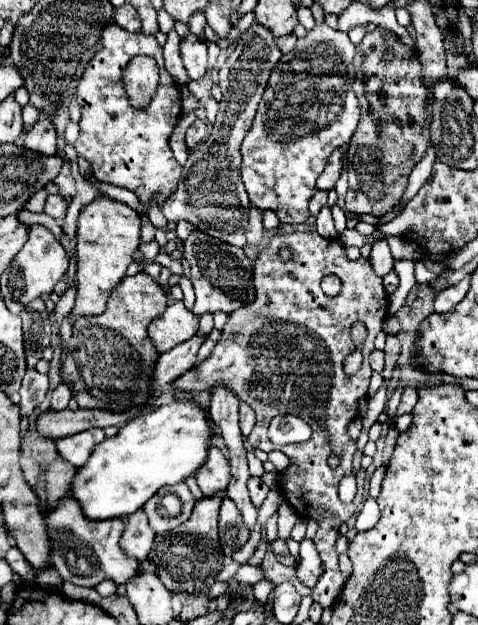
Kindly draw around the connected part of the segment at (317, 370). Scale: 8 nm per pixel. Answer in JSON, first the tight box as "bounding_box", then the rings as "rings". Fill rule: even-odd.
{"bounding_box":[172,232,388,608],"rings":[[[294,232],[276,234],[270,238],[258,258],[254,260],[254,284],[258,296],[254,304],[232,312],[222,328],[222,340],[216,342],[212,354],[190,368],[184,376],[172,382],[174,392],[202,392],[218,386],[230,388],[230,392],[246,402],[258,420],[258,432],[248,438],[252,448],[264,452],[282,450],[290,464],[278,476],[278,486],[284,500],[302,518],[318,522],[314,544],[326,566],[322,578],[312,590],[312,600],[322,608],[334,604],[344,586],[344,578],[338,570],[338,552],[334,548],[340,536],[340,524],[352,518],[356,506],[362,502],[366,470],[357,470],[358,494],[350,504],[342,504],[338,498],[338,482],[344,474],[353,472],[356,442],[348,436],[348,424],[358,416],[358,402],[368,394],[368,382],[372,376],[366,358],[374,350],[374,338],[382,330],[382,322],[388,312],[388,296],[382,286],[382,278],[374,274],[368,258],[348,260],[344,246],[336,240],[326,240],[318,232]],[[280,250],[290,250],[290,260],[280,258]],[[334,274],[342,282],[338,296],[326,296],[320,288],[320,280]],[[354,322],[362,322],[368,330],[362,344],[362,368],[354,376],[346,376],[342,370],[344,358],[356,350],[350,328]],[[274,416],[300,416],[312,428],[308,442],[276,446],[268,438],[268,424]],[[330,454],[340,454],[342,464],[338,468],[328,466]]]}

